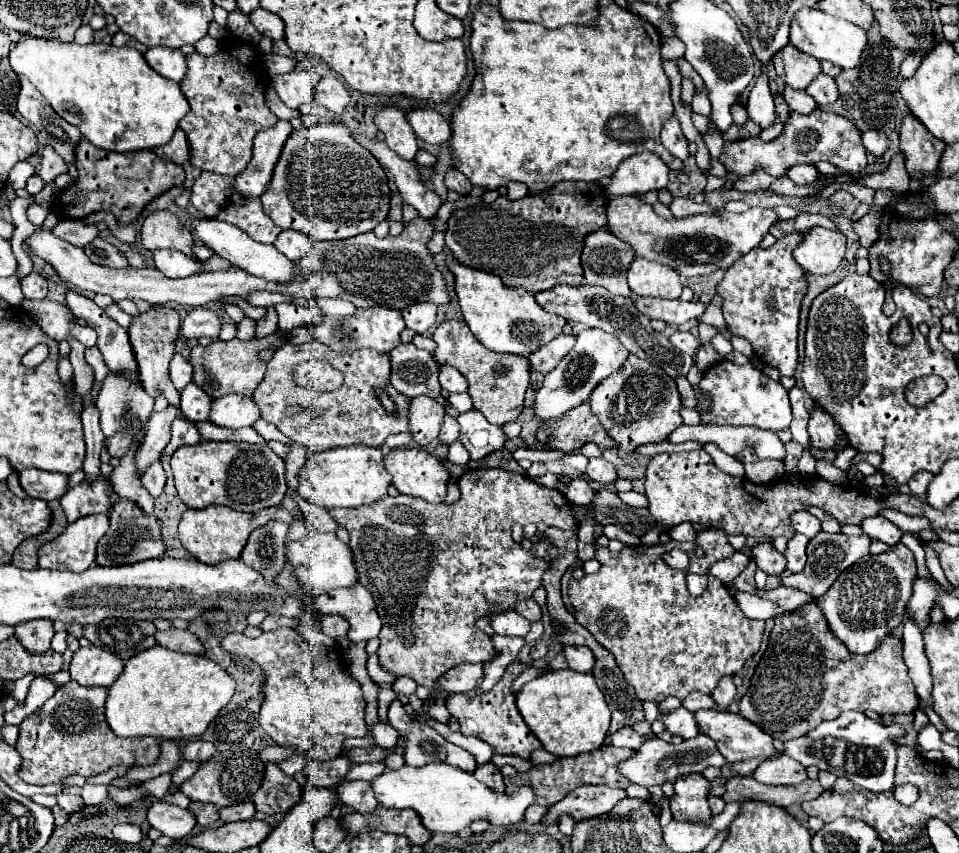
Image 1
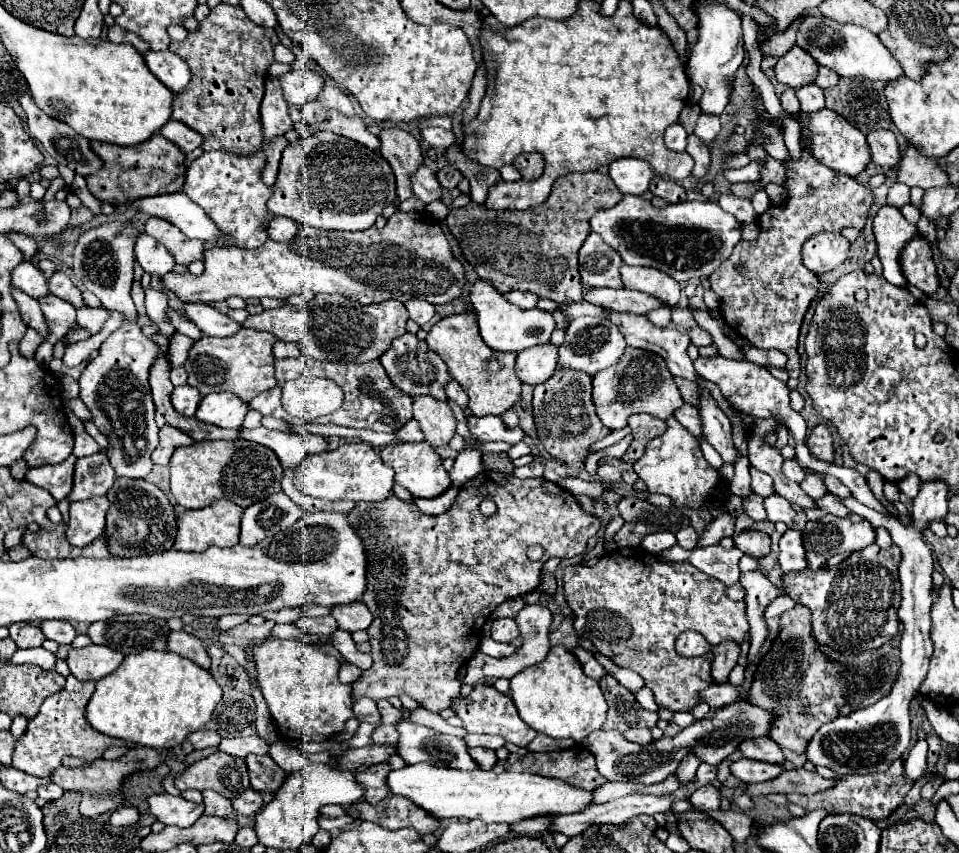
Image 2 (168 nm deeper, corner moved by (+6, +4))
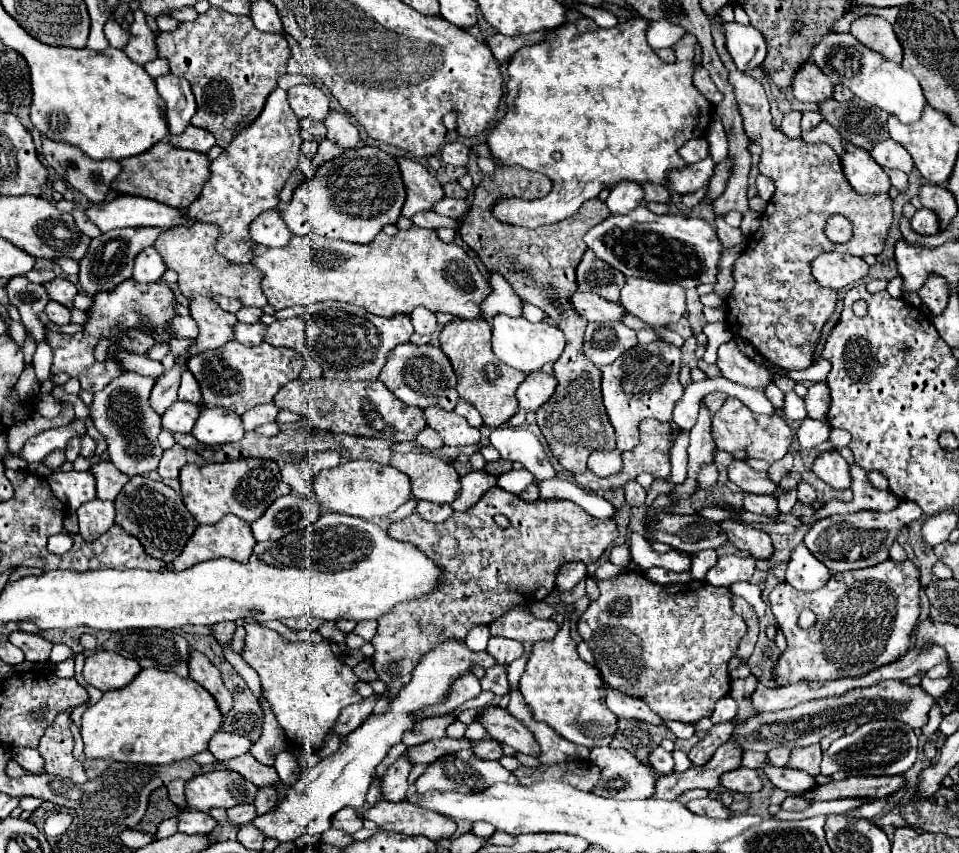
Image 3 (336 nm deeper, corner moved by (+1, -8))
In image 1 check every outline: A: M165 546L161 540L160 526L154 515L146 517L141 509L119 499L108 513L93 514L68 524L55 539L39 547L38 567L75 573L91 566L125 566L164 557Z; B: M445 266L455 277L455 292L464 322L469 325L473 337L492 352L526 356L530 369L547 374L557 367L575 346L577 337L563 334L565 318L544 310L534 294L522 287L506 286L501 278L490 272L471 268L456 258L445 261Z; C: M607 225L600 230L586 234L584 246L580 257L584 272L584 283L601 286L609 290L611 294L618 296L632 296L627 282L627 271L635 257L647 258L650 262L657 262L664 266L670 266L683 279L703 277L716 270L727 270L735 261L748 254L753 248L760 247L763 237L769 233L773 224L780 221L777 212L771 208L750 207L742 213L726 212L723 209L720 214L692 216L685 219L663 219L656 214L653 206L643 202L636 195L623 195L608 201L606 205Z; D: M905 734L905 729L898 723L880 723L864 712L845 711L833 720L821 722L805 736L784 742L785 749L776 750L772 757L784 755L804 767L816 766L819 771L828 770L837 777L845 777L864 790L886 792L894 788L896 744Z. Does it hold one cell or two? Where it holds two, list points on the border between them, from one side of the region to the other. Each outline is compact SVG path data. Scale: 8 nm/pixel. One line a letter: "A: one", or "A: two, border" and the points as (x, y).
A: two, border (108, 513), (109, 525), (96, 544), (94, 564)
B: two, border (561, 333), (541, 345), (528, 357)
C: two, border (607, 224), (607, 227), (613, 233), (621, 237), (633, 248), (636, 256)
D: one

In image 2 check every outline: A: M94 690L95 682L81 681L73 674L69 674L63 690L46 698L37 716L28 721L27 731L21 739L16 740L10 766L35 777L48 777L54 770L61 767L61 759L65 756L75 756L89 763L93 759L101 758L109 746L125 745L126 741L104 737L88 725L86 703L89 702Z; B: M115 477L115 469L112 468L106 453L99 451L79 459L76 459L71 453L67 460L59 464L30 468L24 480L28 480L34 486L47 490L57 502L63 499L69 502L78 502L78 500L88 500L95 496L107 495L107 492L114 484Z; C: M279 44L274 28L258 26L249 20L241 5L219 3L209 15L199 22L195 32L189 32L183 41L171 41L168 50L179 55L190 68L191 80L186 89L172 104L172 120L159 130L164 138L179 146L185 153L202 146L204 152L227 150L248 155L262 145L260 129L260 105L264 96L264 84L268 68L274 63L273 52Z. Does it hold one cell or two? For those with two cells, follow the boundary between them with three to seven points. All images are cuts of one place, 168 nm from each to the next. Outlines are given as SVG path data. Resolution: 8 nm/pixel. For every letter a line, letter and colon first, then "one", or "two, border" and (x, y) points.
A: one
B: two, border (76, 459), (72, 488), (66, 498)
C: two, border (172, 119), (178, 119), (196, 130), (203, 137), (202, 145)

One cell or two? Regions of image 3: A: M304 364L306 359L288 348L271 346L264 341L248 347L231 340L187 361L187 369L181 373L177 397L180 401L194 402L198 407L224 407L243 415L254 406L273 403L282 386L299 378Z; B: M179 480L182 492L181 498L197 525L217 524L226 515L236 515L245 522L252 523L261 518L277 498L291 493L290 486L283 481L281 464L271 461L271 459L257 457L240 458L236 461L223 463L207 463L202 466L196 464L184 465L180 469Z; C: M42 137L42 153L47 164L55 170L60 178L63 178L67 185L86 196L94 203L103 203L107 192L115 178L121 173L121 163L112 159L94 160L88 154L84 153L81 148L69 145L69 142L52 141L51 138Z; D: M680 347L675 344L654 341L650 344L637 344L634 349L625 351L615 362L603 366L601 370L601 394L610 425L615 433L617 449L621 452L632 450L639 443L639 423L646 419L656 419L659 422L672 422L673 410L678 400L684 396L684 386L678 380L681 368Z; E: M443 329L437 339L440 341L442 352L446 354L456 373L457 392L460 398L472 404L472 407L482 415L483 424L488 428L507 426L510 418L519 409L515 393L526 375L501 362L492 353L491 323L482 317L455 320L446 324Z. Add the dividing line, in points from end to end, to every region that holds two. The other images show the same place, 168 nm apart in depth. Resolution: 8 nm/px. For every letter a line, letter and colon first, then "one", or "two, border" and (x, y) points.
A: two, border (186, 369), (191, 373), (199, 386), (201, 404), (203, 406)
B: one
C: one
D: one
E: one

